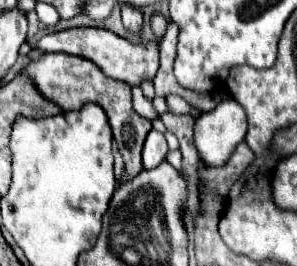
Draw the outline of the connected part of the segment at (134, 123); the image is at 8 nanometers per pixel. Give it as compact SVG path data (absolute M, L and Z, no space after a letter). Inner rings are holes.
M45 54L45 58L39 58L31 62L25 68L25 74L33 76L33 82L37 84L39 92L57 102L63 110L79 110L85 102L97 102L109 118L113 138L119 144L119 152L125 160L125 170L123 170L123 180L127 182L129 178L135 178L141 170L141 148L145 142L145 136L151 130L151 120L139 116L133 106L131 106L131 92L125 82L107 78L95 64L91 64L85 58L79 56L69 56L69 54Z

